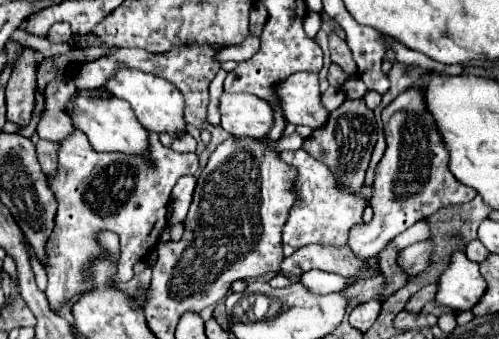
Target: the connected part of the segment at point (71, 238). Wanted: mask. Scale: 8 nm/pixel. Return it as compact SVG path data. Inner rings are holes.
M80 130L72 132L60 146L56 174L48 178L48 186L58 202L56 226L52 238L48 238L48 258L44 262L50 308L58 308L90 286L82 274L88 258L100 250L96 248L100 230L120 234L120 260L114 282L128 282L134 276L132 266L156 248L160 232L168 226L168 204L174 184L180 176L194 174L196 170L196 154L180 154L164 148L158 134L148 136L148 158L140 158L140 154L100 154L90 146L86 134Z

